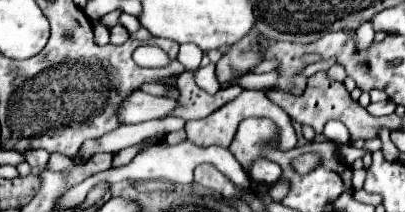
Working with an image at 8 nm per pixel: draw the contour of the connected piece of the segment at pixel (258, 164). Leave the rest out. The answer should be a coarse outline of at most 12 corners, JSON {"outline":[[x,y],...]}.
{"outline":[[267,159],[255,161],[251,177],[259,183],[275,183],[281,171],[279,165]]}

